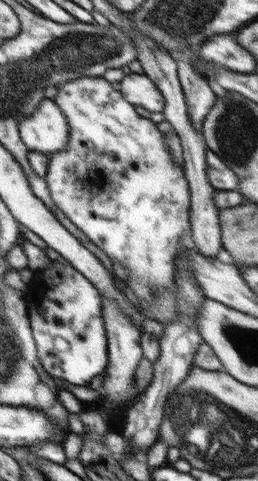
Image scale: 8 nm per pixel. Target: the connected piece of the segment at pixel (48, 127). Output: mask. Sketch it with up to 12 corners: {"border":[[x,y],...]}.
{"border":[[45,99],[18,122],[29,151],[50,157],[65,149],[69,124]]}

